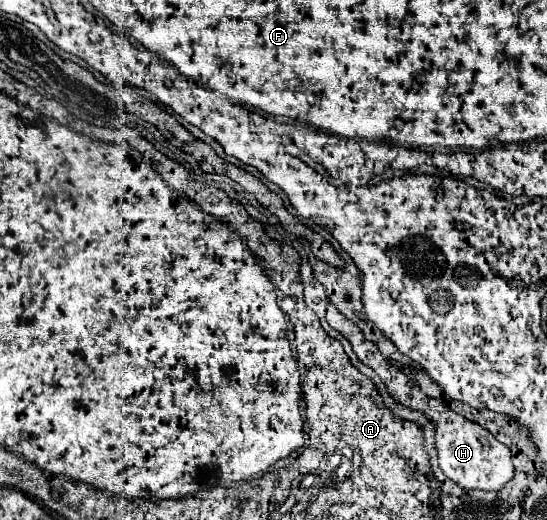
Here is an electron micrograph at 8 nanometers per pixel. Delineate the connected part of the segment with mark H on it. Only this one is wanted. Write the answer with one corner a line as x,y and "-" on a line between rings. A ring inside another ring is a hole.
331,303
327,307
327,321
329,321
329,325
335,331
339,331
351,343
351,347
353,347
355,355
359,357
359,361
365,363
365,365
369,365
381,377
381,381
389,389
389,395
397,403
409,407
411,411
417,411
417,413
423,413
423,415
429,417
429,421
435,425
435,447
437,447
439,467
441,467
441,471
453,483
459,483
463,489
499,491
505,483
509,483
513,479
511,451
503,443
499,443
487,429
483,429
475,421
469,421
469,419
453,413
441,401
423,395
421,389
419,389
419,385
417,385
417,381
413,381
411,377
407,377
405,373
401,373
399,369
395,369
393,365
389,365
389,361
379,353
377,345
371,343
371,341
367,341
365,335
361,333
361,329
353,321
349,321
347,317
343,317

